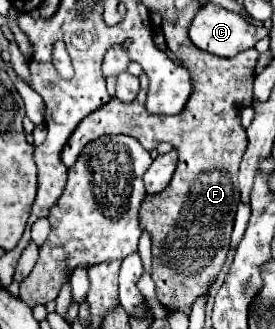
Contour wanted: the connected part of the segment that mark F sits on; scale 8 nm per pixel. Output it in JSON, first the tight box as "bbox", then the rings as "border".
{"bbox":[62,33,258,313],"border":[[[176,33],[176,43],[184,43],[184,67],[192,79],[192,95],[186,101],[182,113],[173,116],[150,115],[144,109],[148,77],[140,75],[140,93],[132,103],[122,103],[116,97],[96,109],[90,117],[86,117],[80,127],[72,133],[68,145],[62,149],[62,163],[66,167],[74,165],[80,151],[94,139],[102,135],[132,135],[144,147],[156,147],[162,141],[168,141],[178,151],[178,165],[170,185],[162,193],[148,195],[140,207],[140,223],[146,233],[152,235],[152,279],[156,283],[156,293],[162,305],[170,309],[180,309],[190,313],[192,303],[198,295],[202,295],[216,279],[222,263],[228,255],[228,243],[232,233],[232,223],[236,217],[236,207],[240,201],[238,191],[238,165],[248,145],[246,129],[240,123],[240,109],[252,103],[252,81],[254,81],[254,65],[258,59],[258,51],[242,51],[238,57],[214,57],[212,53],[202,53],[190,45],[186,33]]]}

